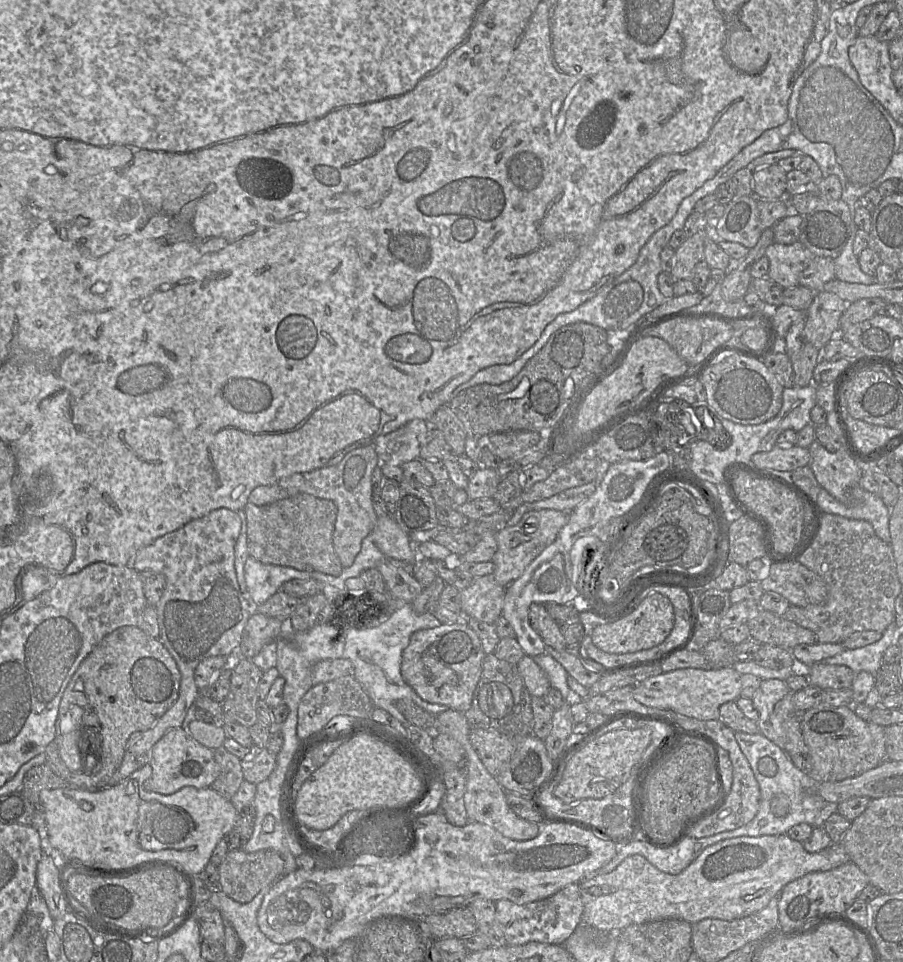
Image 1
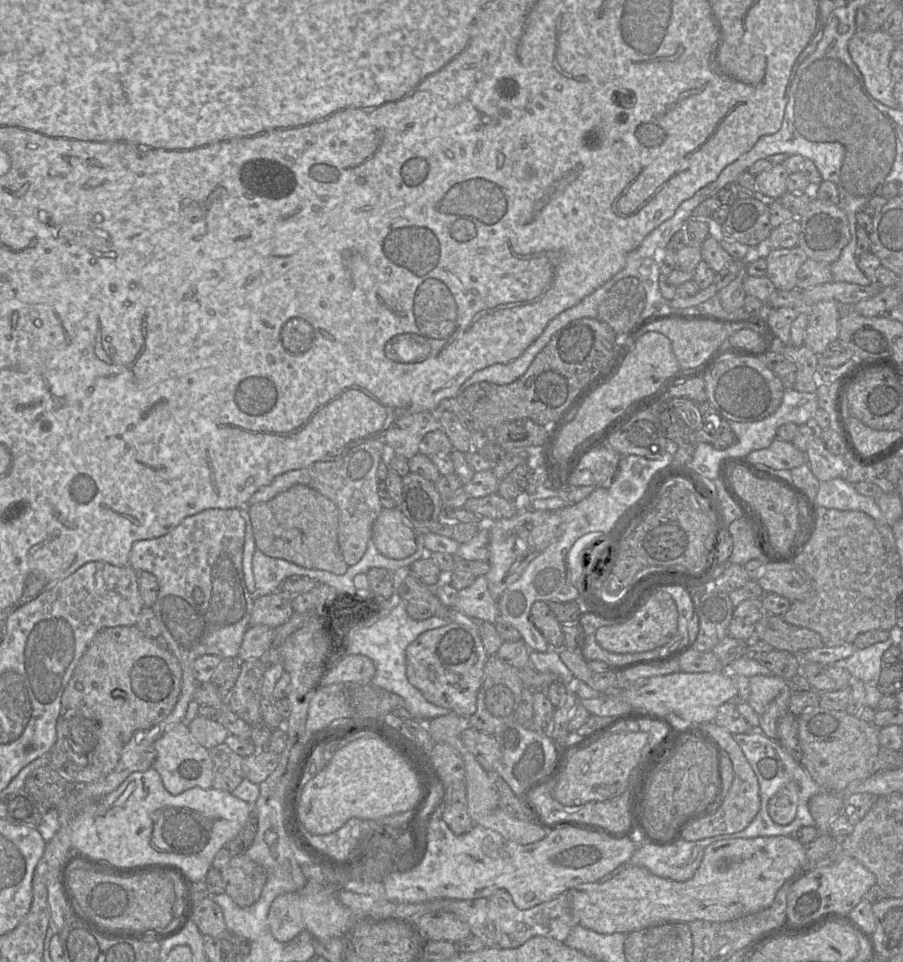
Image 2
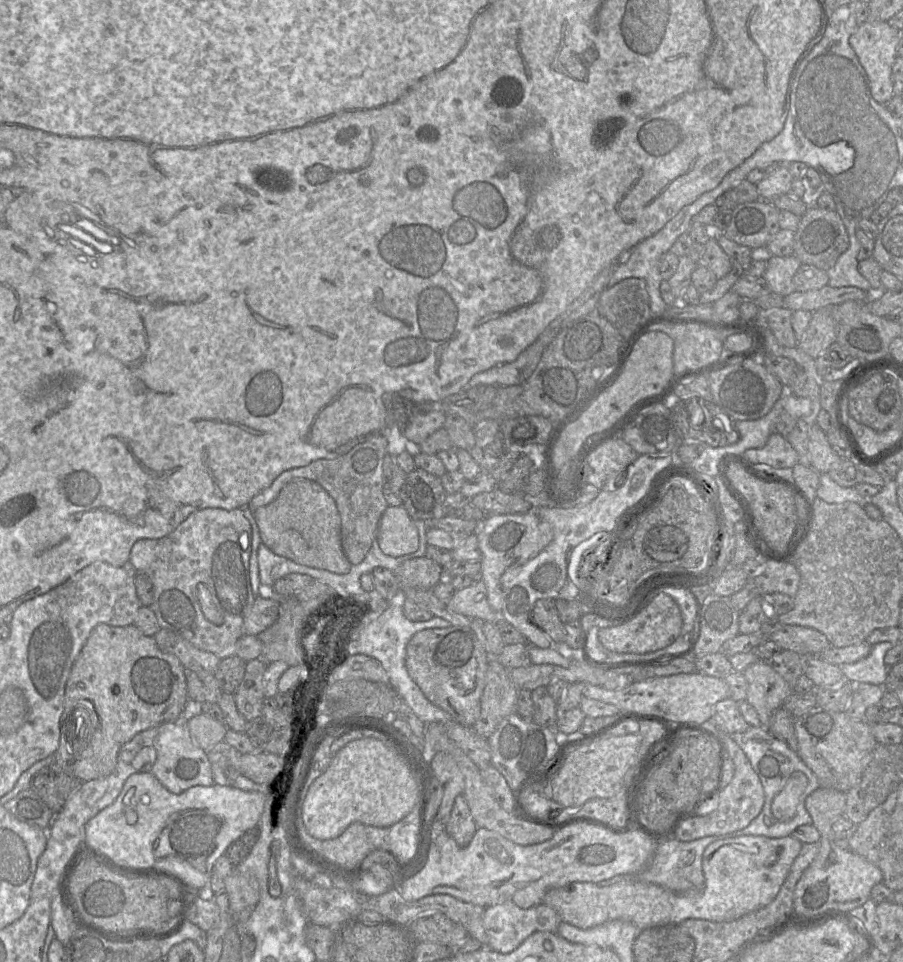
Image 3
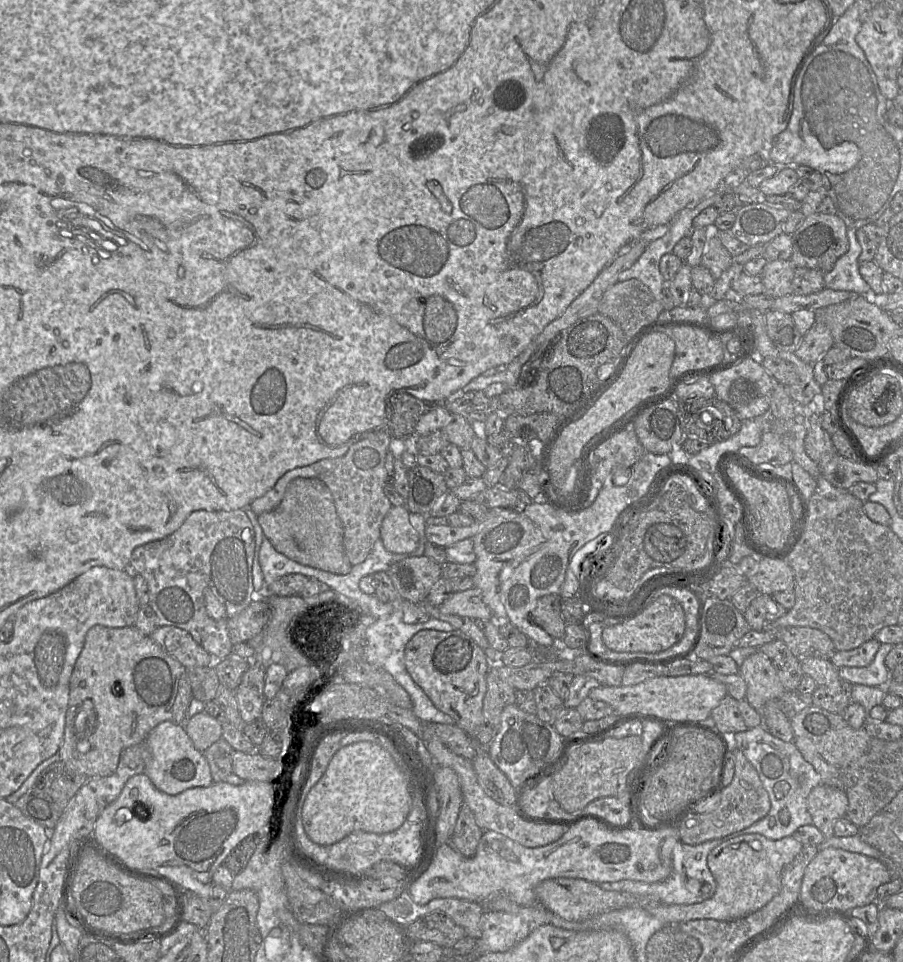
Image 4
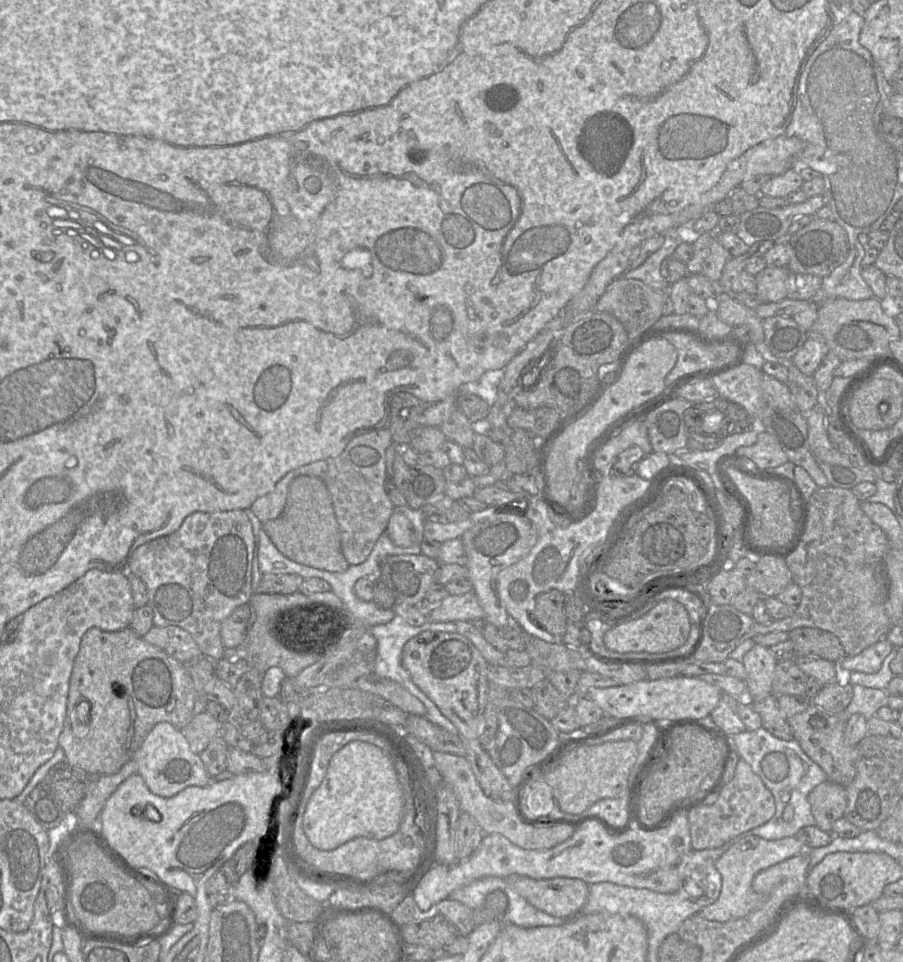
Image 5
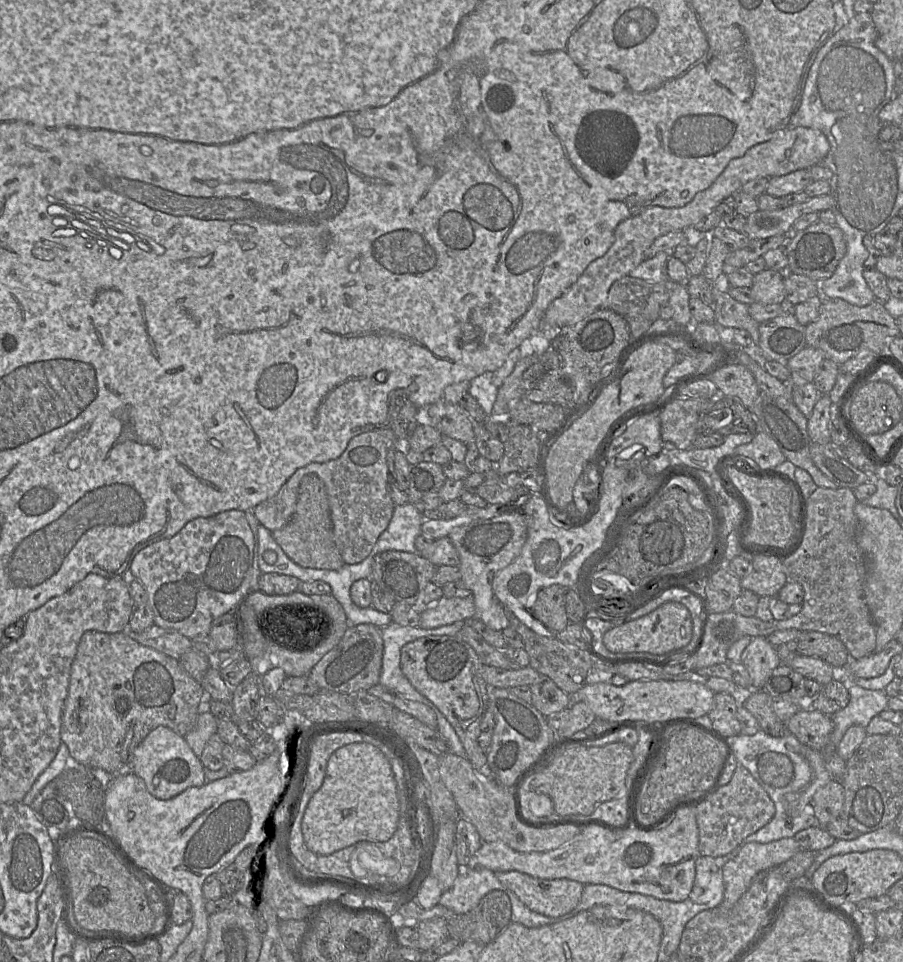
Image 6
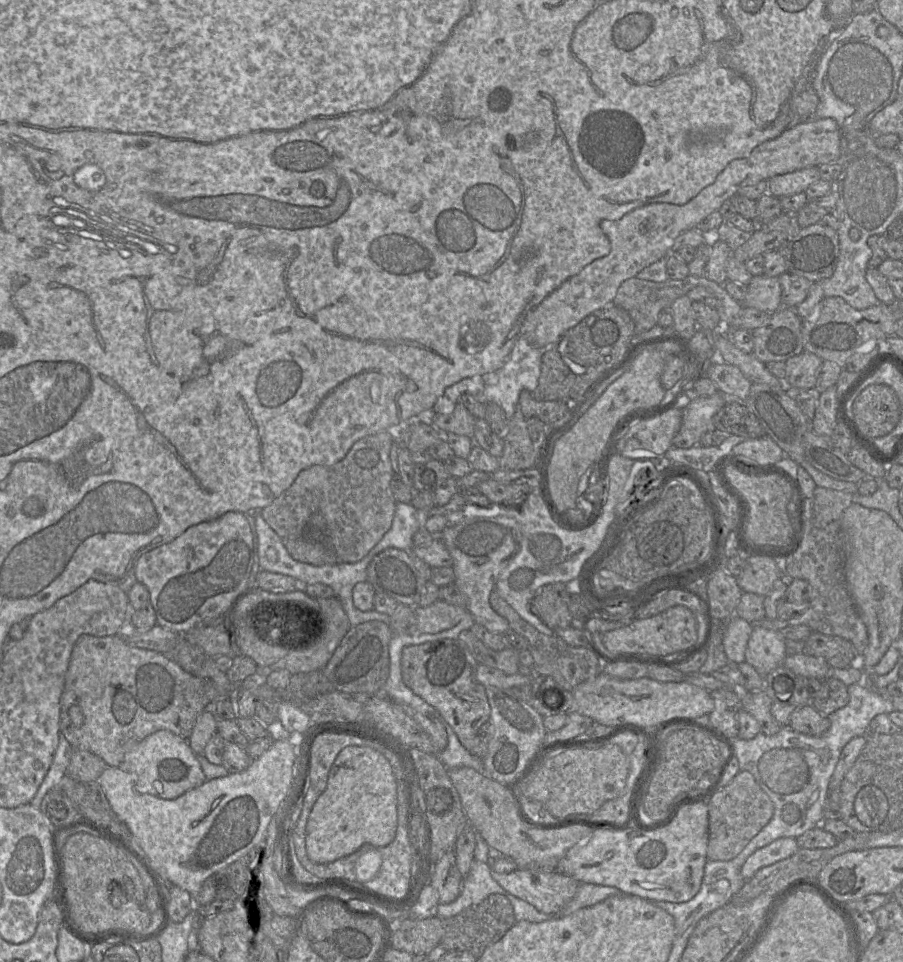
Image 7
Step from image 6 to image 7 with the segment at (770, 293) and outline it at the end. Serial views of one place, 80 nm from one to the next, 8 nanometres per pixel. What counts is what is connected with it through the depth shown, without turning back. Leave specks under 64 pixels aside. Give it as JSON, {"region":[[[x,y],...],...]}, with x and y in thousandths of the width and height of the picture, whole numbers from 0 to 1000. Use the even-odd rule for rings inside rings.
{"region":[[[847,285],[834,287],[827,297],[827,306],[821,315],[823,319],[832,319],[848,324],[859,324],[865,317],[865,296],[863,288]]]}

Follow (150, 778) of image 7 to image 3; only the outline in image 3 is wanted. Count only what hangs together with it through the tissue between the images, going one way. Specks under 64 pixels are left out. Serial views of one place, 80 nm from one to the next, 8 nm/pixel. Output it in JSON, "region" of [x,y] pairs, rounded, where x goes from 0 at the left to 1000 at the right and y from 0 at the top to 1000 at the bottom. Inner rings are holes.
{"region":[[[202,744],[198,749],[184,751],[175,755],[171,777],[174,788],[167,798],[167,804],[187,823],[200,825],[214,817],[235,817],[237,815],[229,783],[215,772]]]}

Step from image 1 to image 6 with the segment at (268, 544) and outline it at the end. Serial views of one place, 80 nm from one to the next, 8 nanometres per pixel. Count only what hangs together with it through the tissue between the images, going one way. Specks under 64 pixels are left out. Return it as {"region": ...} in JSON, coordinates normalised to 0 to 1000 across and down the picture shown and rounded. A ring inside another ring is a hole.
{"region":[[[340,493],[334,497],[324,537],[313,549],[302,552],[301,557],[316,576],[334,589],[374,593],[382,586],[370,561],[361,506],[349,493]]]}

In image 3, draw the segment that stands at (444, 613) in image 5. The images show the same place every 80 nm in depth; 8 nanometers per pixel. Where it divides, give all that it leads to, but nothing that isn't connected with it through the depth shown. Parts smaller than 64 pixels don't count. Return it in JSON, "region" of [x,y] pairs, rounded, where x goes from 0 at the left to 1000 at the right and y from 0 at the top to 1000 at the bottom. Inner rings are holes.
{"region":[[[534,603],[527,604],[519,610],[504,614],[495,632],[520,643],[536,647],[550,647],[549,637],[540,627],[539,613]]]}

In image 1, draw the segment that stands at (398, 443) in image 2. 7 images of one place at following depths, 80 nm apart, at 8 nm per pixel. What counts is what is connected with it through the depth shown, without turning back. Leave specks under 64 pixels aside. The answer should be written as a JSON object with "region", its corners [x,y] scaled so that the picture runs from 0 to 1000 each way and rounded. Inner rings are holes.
{"region":[[[457,436],[440,447],[420,453],[413,464],[421,481],[445,484],[463,477],[466,463],[477,444],[475,438]]]}

